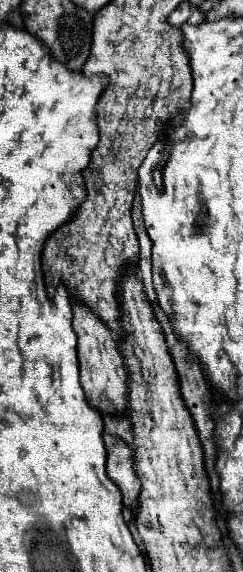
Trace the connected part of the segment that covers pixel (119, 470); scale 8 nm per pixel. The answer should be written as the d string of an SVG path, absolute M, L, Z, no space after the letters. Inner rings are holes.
M104 433L104 445L108 451L108 461L106 461L106 473L110 479L120 487L124 505L132 507L138 501L140 493L140 481L132 469L132 449L128 443L124 443L116 435Z

